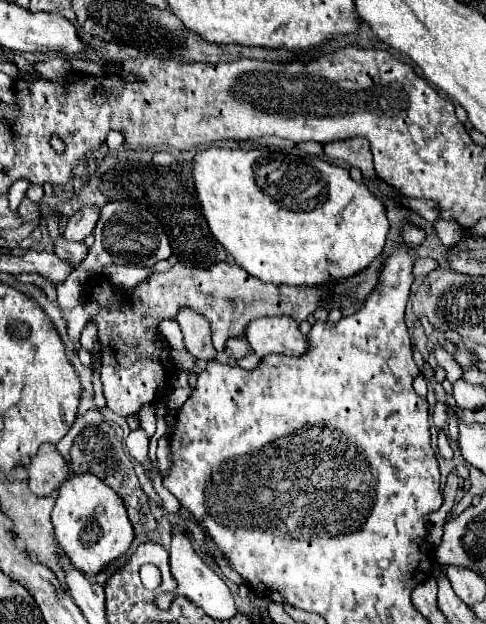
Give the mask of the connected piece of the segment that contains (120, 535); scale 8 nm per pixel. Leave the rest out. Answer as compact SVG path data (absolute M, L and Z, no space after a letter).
M72 475L60 487L52 509L52 527L54 539L70 559L72 567L90 577L122 557L134 541L134 529L128 521L122 499L94 475Z

